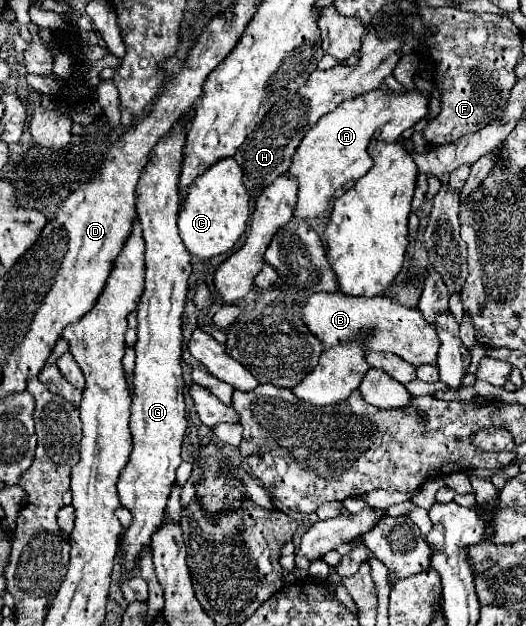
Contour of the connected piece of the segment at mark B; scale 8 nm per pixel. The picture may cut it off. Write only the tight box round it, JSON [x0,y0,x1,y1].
[303,291,439,365]

